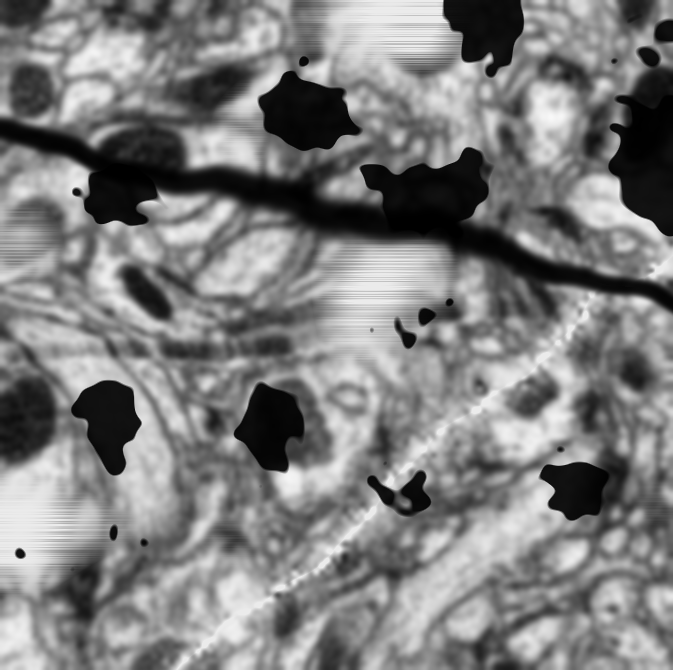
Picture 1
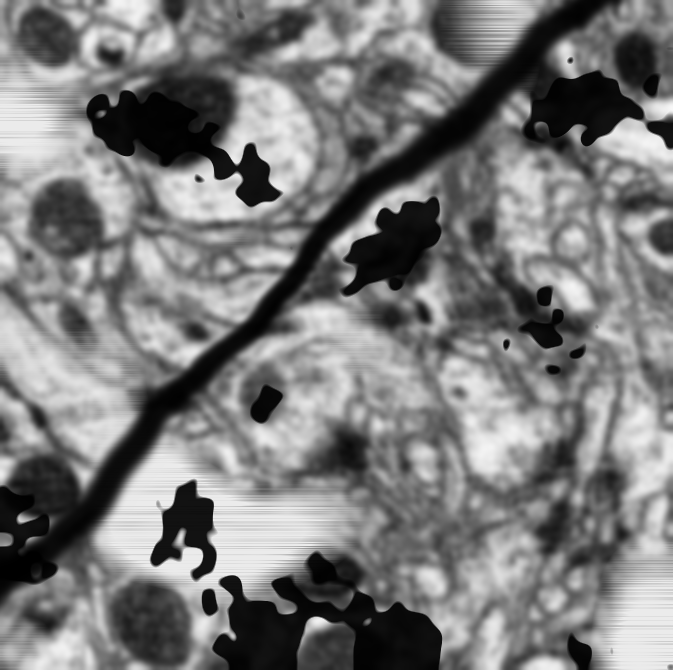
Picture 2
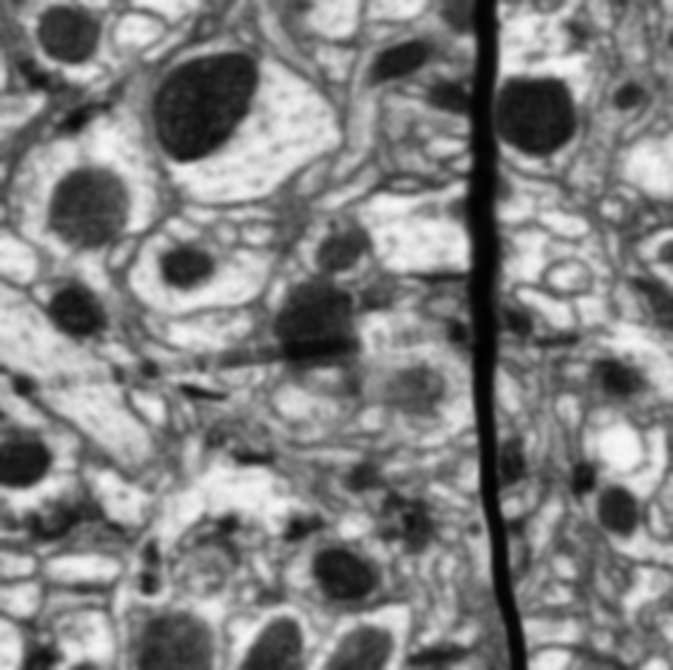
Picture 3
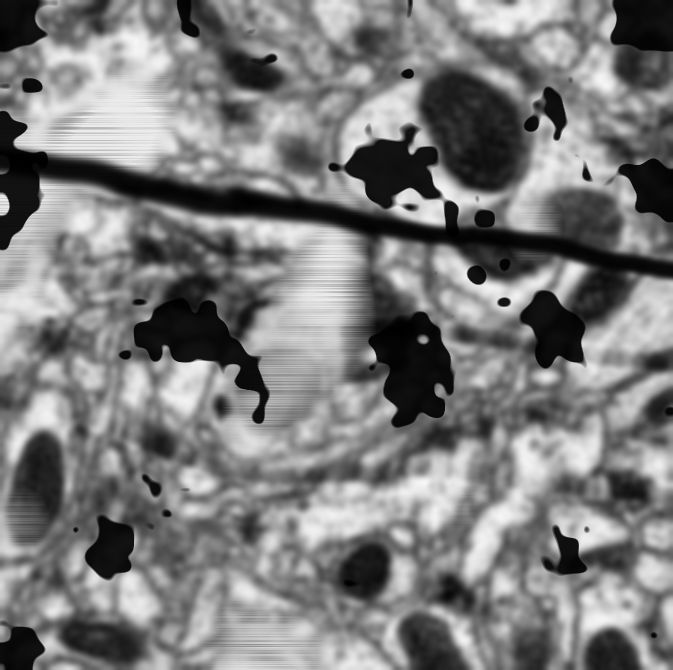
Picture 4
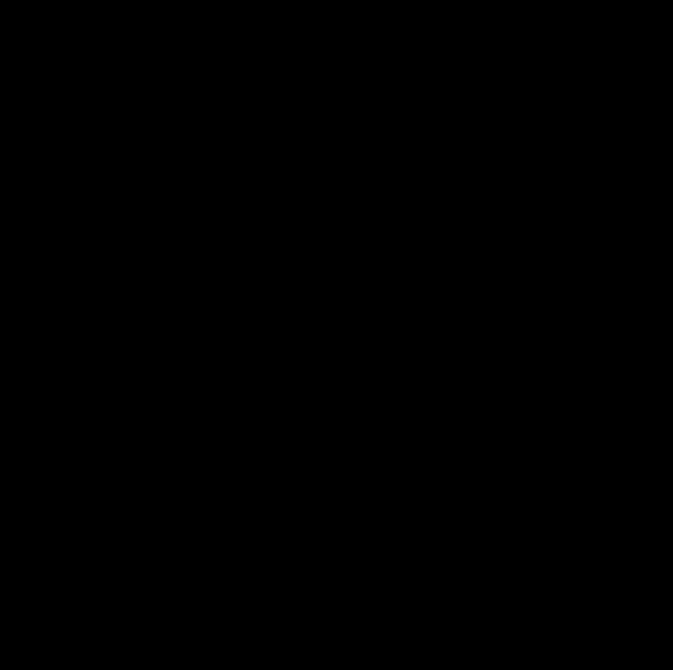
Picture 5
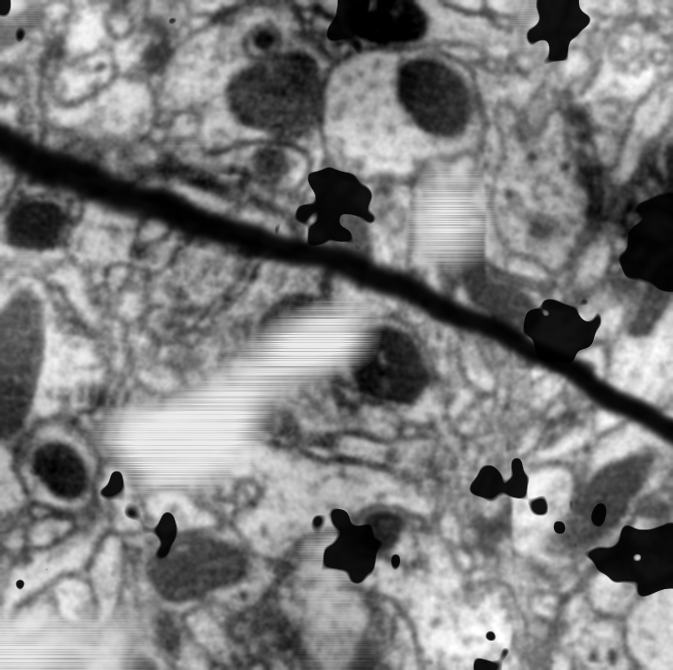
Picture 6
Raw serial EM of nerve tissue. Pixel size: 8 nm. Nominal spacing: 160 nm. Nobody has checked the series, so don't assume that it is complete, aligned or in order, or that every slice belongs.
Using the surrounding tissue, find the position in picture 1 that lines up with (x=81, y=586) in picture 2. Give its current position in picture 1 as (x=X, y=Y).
(x=85, y=662)

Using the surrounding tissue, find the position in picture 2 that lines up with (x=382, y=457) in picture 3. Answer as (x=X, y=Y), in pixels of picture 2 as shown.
(x=345, y=432)

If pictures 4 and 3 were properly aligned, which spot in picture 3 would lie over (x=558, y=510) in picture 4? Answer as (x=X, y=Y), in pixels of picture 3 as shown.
(x=131, y=532)

